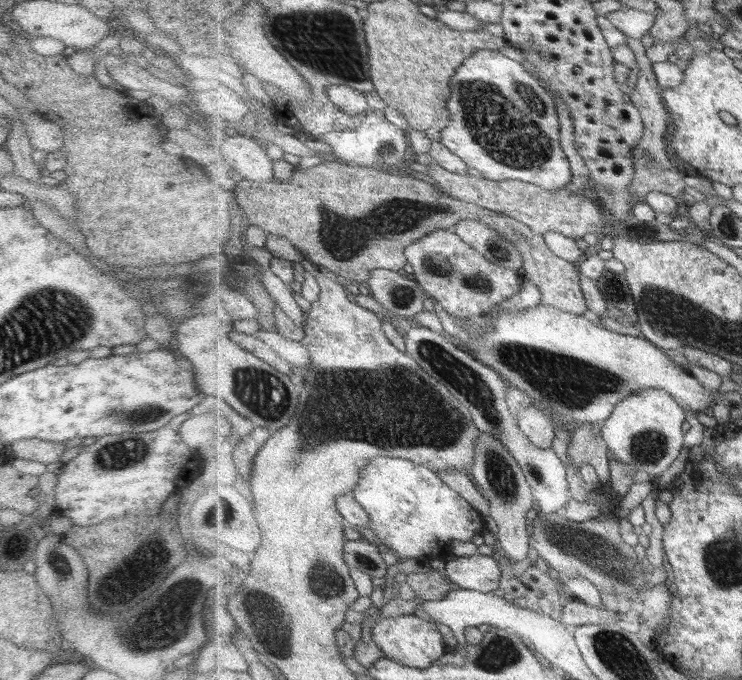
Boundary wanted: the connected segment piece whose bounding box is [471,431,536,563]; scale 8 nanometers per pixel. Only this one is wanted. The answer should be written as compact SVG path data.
M481 432L477 437L476 458L471 468L472 478L489 502L491 502L491 518L499 531L496 534L500 553L509 556L513 563L527 558L530 548L530 536L527 528L527 514L536 502L533 501L532 485L525 478L521 465L513 457L513 453L497 437Z

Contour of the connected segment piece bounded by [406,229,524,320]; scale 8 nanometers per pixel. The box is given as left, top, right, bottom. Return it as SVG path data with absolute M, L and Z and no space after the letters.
M454 229L437 230L411 244L407 248L406 258L414 270L412 278L453 318L480 318L521 292L524 282L517 271L492 264L483 254L464 242Z

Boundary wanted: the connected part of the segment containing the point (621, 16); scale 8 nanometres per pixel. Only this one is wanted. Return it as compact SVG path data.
M622 6L618 10L606 14L606 18L621 31L624 36L629 38L641 38L649 34L649 30L655 24L656 13L649 13L629 7Z

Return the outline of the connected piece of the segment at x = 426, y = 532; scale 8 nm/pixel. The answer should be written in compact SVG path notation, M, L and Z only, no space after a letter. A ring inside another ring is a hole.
M377 456L377 460L373 460L373 464L369 464L369 468L365 467L365 470L361 471L361 482L354 490L354 496L357 502L367 510L370 520L370 530L376 535L376 540L379 544L383 544L388 549L390 549L398 558L404 560L408 558L430 558L430 560L435 560L442 558L446 554L452 553L451 542L453 540L462 540L469 542L473 540L473 536L478 534L486 528L483 517L479 512L476 512L474 508L469 504L469 501L465 500L461 493L458 493L456 489L451 488L449 485L445 484L442 478L432 469L423 466L422 464L417 464L409 459L395 458L390 456Z

